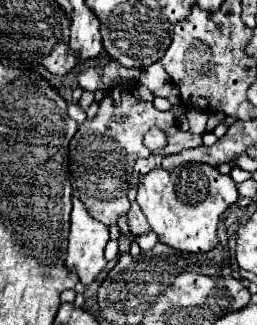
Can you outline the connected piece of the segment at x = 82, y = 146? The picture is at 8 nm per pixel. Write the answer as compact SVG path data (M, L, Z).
M128 85L112 87L98 105L94 119L86 119L78 125L76 135L70 141L70 175L74 195L86 205L88 213L104 225L116 223L122 213L130 209L128 189L134 161L148 157L152 151L142 145L142 137L148 129L160 127L168 135L168 145L160 155L174 155L182 149L202 145L202 135L184 133L170 111L158 111L152 103L138 103Z

